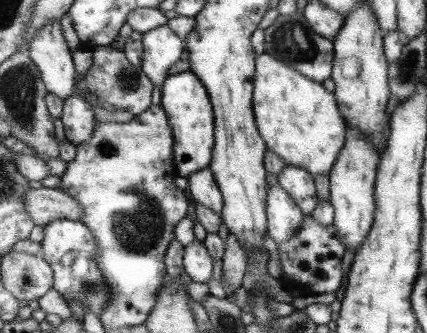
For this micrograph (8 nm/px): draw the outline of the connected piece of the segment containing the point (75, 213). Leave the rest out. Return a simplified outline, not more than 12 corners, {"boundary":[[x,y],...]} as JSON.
{"boundary":[[53,188],[33,189],[25,209],[36,226],[80,221],[75,198]]}

